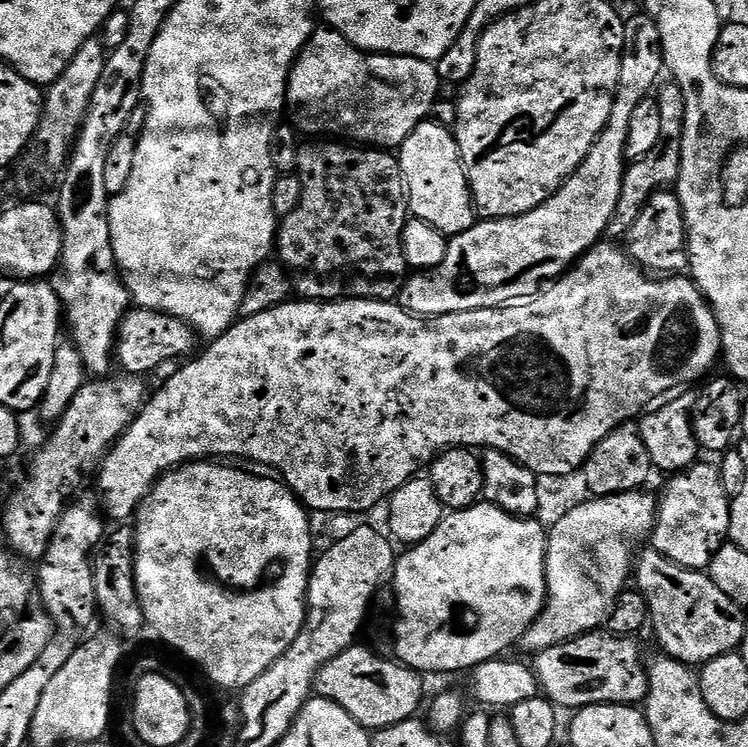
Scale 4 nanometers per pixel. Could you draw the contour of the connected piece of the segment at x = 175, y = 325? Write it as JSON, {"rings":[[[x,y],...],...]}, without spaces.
{"rings":[[[136,306],[125,312],[124,320],[116,331],[114,360],[119,367],[120,364],[124,367],[121,369],[127,375],[144,376],[155,368],[162,367],[164,360],[179,361],[181,358],[191,357],[197,351],[196,340],[198,341],[196,329],[191,328],[185,320],[180,320],[168,312],[155,312]]]}

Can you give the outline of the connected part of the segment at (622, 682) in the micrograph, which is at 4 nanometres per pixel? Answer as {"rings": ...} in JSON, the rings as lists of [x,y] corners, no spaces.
{"rings":[[[597,630],[542,650],[534,663],[539,691],[560,710],[579,710],[591,704],[639,705],[648,696],[648,670],[636,642],[631,636],[614,636],[607,630]]]}

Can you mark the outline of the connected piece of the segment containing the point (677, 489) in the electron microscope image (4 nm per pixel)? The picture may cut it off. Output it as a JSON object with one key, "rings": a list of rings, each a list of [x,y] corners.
{"rings":[[[697,462],[669,480],[672,481],[665,486],[664,493],[658,496],[658,511],[650,533],[651,547],[683,568],[707,569],[720,545],[725,543],[732,509],[719,467],[715,463]]]}

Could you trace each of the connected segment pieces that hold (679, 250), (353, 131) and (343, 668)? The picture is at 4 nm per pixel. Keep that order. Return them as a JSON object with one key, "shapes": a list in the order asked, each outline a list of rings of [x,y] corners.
{"shapes":[[[[661,190],[646,202],[642,214],[638,214],[638,222],[634,222],[628,231],[626,251],[649,274],[684,274],[689,271],[688,227],[675,191]]],[[[320,26],[313,31],[308,43],[300,52],[300,57],[296,63],[292,65],[292,72],[288,75],[288,99],[286,101],[286,112],[290,117],[290,123],[297,133],[308,135],[308,138],[320,138],[323,132],[333,132],[333,137],[347,137],[349,141],[355,142],[360,146],[371,146],[381,150],[396,150],[400,145],[406,142],[406,138],[410,138],[410,134],[418,127],[419,124],[425,123],[431,117],[434,102],[441,95],[442,81],[438,73],[436,73],[436,65],[431,60],[419,60],[413,56],[390,56],[382,52],[363,52],[360,48],[356,48],[344,37],[338,34],[333,28]]],[[[357,642],[322,666],[316,676],[314,692],[319,699],[342,706],[342,710],[362,727],[379,730],[417,715],[424,700],[424,684],[420,680],[423,680],[421,673],[416,669],[408,668],[395,658],[387,660],[363,642]]]]}

